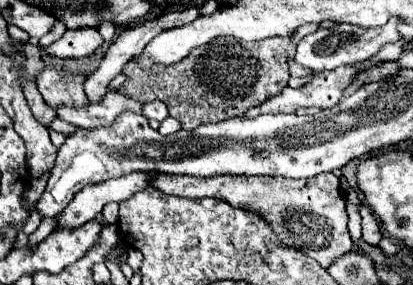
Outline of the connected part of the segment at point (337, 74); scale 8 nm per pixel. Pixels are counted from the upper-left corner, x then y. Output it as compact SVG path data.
M346 65L346 67L338 67L330 73L326 73L326 71L316 73L312 77L312 81L308 81L306 85L302 85L298 89L286 87L282 91L282 95L276 95L270 101L258 105L256 111L260 115L260 113L294 113L300 107L312 107L312 105L316 105L320 109L334 107L346 93L346 89L354 83L356 75L360 75L364 69L366 67Z

